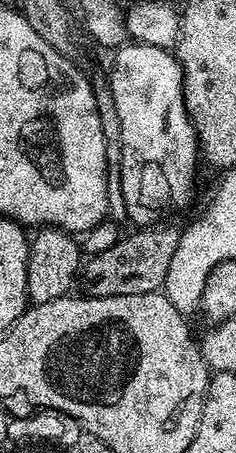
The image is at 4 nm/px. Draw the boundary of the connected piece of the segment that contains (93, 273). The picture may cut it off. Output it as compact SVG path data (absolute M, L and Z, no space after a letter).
M152 223L147 227L140 227L137 233L121 236L116 244L111 245L106 251L91 254L89 263L86 265L86 273L88 269L88 285L91 296L94 297L113 297L114 295L146 295L163 290L164 280L166 279L166 271L170 269L170 259L174 259L174 251L178 251L178 243L180 242L181 230L175 229L172 225L164 225L168 223Z

